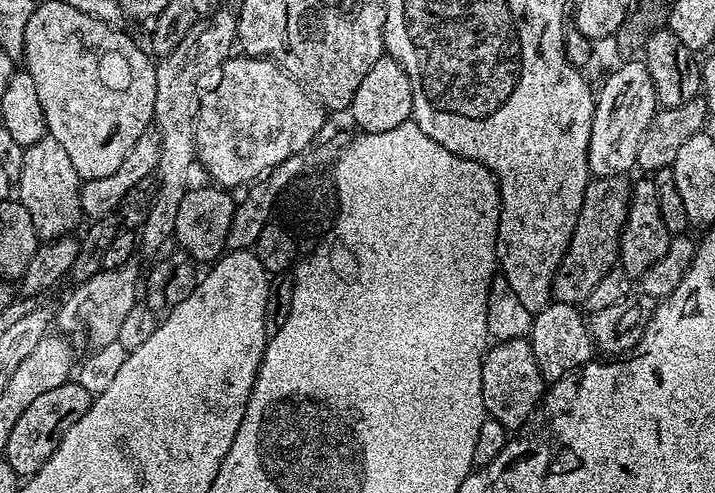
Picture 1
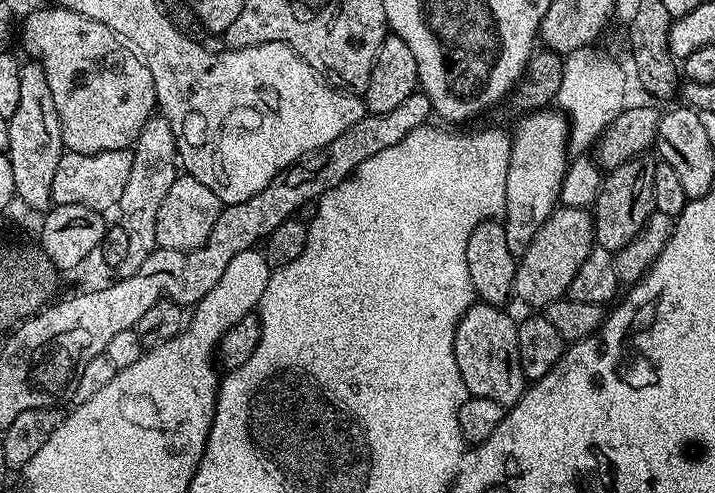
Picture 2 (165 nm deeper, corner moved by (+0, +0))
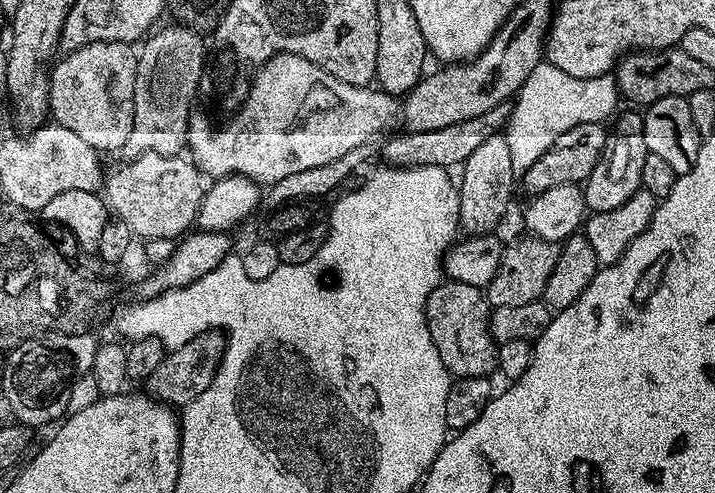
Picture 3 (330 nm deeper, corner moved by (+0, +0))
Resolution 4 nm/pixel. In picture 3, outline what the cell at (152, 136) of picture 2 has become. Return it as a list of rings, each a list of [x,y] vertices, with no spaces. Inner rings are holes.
[[[173,23],[172,28],[153,31],[143,41],[136,58],[134,78],[134,126],[126,145],[129,157],[153,152],[159,156],[180,156],[188,142],[188,118],[194,111],[192,99],[204,76],[205,37],[192,28]]]

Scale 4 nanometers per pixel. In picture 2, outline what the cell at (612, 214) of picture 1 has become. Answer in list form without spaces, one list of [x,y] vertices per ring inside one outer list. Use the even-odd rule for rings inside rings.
[[[558,206],[548,215],[546,222],[534,234],[527,248],[519,253],[516,265],[515,299],[533,304],[533,309],[543,309],[550,302],[565,299],[578,266],[586,262],[586,254],[596,244],[596,225],[594,216],[586,208],[565,208]]]

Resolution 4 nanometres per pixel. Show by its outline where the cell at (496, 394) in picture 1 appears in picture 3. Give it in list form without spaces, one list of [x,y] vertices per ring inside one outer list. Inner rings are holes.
[[[449,279],[436,287],[430,298],[426,298],[424,313],[430,326],[430,338],[434,338],[434,346],[438,346],[438,358],[442,358],[453,377],[491,377],[497,371],[498,345],[490,334],[490,305],[487,295],[481,289]]]

